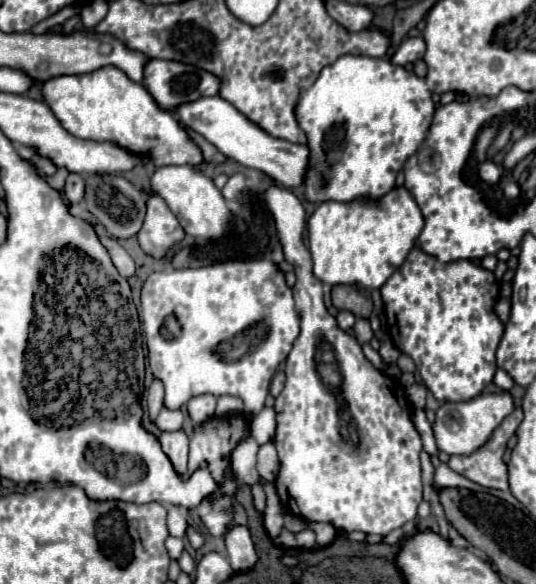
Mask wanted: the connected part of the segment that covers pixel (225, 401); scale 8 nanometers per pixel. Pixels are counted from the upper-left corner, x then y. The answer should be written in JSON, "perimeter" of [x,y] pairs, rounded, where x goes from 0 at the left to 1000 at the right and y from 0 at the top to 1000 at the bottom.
{"perimeter":[[[412,676],[405,680],[405,700],[401,700],[401,711],[412,714],[412,711],[424,711],[424,707],[450,707],[453,700],[453,687],[438,676]]]}

